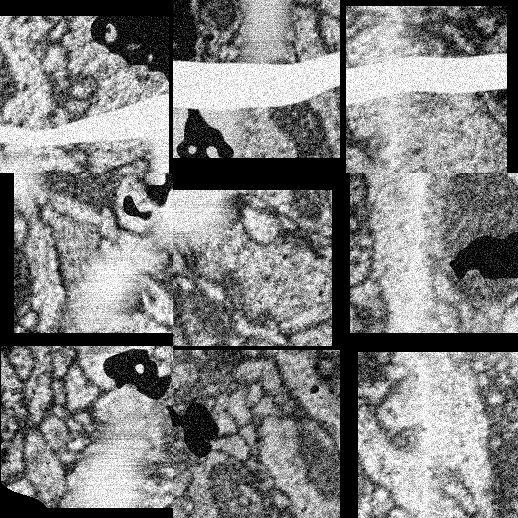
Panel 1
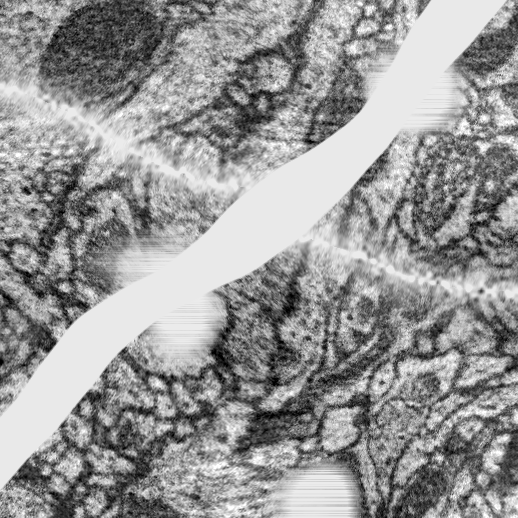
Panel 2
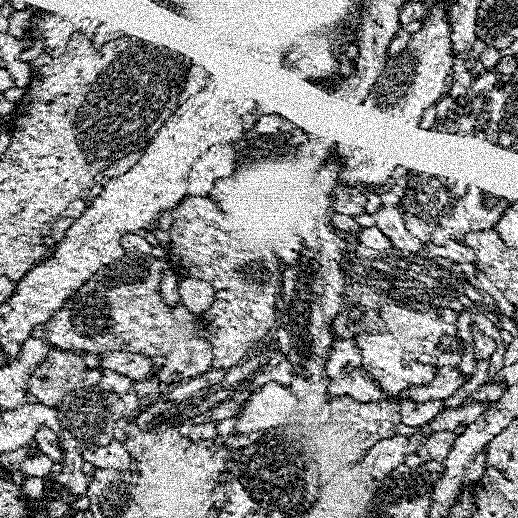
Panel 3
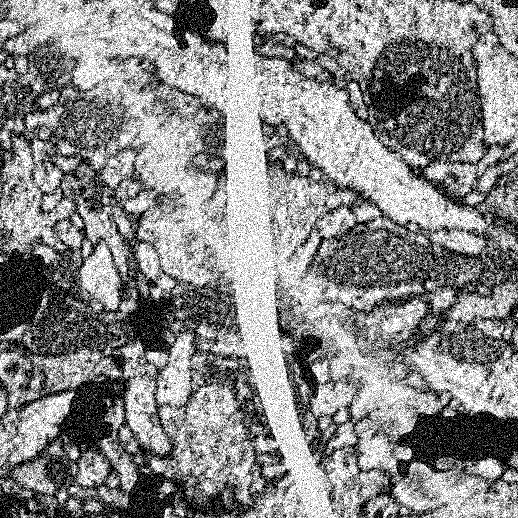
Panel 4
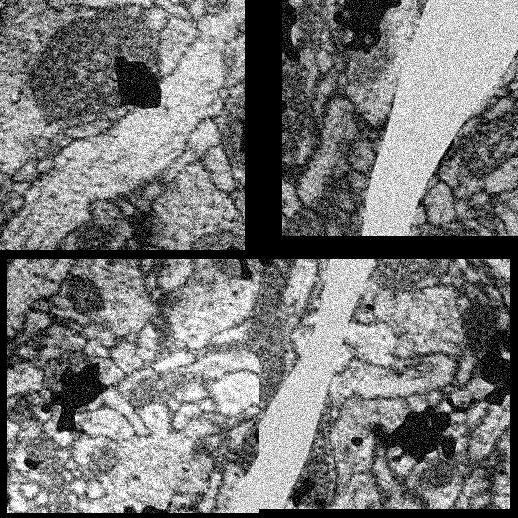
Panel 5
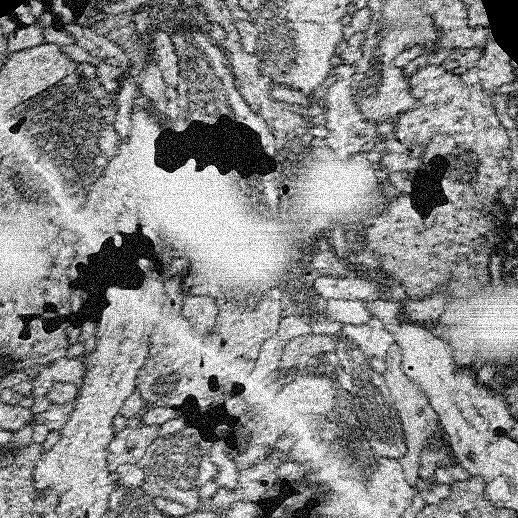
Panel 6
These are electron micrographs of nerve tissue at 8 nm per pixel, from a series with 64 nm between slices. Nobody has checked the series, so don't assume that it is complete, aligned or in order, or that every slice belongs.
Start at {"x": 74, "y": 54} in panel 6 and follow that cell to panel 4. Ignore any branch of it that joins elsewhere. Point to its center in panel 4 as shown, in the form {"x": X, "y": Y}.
{"x": 492, "y": 155}

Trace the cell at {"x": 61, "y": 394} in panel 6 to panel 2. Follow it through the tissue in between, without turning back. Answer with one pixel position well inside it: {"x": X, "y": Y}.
{"x": 26, "y": 260}

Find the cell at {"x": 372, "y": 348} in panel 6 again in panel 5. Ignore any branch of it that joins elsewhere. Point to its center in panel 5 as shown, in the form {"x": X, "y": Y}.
{"x": 369, "y": 382}

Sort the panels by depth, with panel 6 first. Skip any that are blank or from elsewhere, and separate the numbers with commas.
6, 4, 5, 3, 1, 2

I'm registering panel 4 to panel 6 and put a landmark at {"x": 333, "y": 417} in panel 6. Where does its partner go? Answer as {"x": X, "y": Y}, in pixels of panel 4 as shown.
{"x": 72, "y": 281}

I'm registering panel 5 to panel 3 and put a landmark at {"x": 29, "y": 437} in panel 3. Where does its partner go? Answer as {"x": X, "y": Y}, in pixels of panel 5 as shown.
{"x": 14, "y": 394}

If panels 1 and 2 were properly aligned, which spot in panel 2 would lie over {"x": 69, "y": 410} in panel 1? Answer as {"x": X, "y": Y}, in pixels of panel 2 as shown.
{"x": 489, "y": 369}

